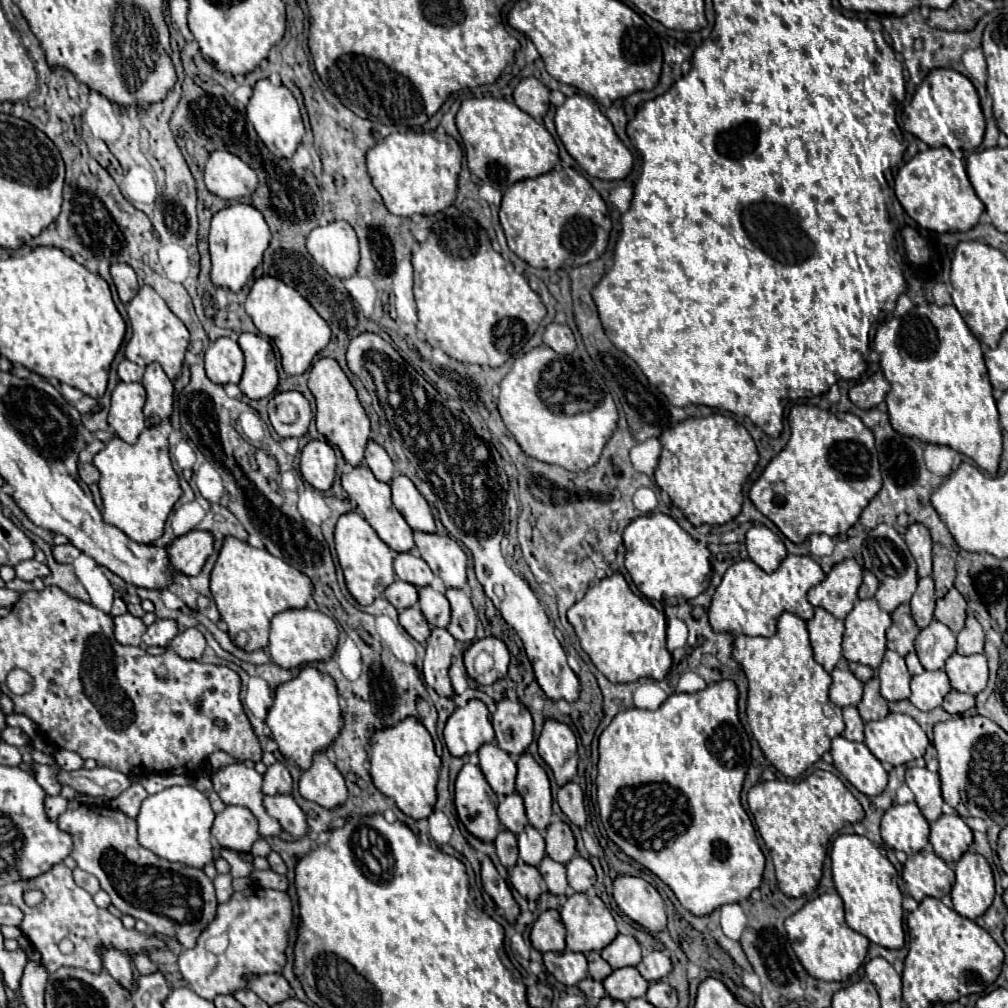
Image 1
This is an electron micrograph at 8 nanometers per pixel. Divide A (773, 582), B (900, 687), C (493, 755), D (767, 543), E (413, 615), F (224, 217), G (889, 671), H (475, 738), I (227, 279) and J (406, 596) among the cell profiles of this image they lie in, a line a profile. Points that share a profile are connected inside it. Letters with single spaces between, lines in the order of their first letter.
A
B G
C
D
E
F I
H
J

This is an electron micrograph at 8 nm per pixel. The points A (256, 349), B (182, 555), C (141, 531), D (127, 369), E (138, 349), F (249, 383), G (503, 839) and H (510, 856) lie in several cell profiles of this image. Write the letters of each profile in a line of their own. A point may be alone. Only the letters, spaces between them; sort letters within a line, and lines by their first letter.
A F
B
C
D
E
G H

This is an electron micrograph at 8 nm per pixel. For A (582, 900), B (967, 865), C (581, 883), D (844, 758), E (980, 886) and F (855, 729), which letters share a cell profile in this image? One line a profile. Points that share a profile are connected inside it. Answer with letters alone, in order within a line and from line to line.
A
B E
C
D
F

